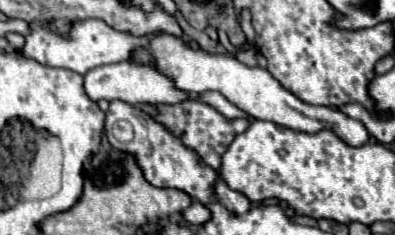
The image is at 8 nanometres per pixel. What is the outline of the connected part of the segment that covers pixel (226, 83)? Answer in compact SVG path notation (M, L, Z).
M156 35L150 39L148 47L140 47L140 49L132 51L130 61L138 63L138 65L154 67L158 73L172 79L176 89L186 91L190 95L200 95L204 91L218 91L230 103L234 103L236 107L240 107L254 119L272 121L276 125L288 127L292 131L302 131L302 133L318 133L322 129L330 129L350 147L362 147L370 141L370 135L360 121L350 119L340 109L316 107L316 105L304 103L294 93L286 91L268 73L268 69L246 67L244 63L240 63L236 57L230 57L230 55L218 55L218 53L208 53L204 49L192 49L182 37Z

